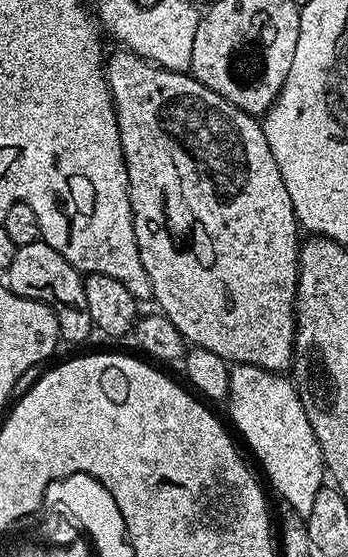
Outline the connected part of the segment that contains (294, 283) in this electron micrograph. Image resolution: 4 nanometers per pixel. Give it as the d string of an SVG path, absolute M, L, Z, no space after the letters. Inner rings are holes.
M129 49L118 50L122 51L105 60L104 70L110 96L114 99L122 155L126 158L126 176L130 182L130 208L134 214L134 236L138 242L140 261L154 290L153 302L156 301L162 306L159 307L161 314L165 315L168 321L172 321L172 325L176 325L187 344L208 349L234 365L247 363L262 367L265 371L285 372L294 361L294 302L298 296L300 231L296 213L290 210L292 197L288 197L288 188L284 185L284 177L280 177L276 157L272 157L272 149L268 149L261 122L255 116L236 109L236 105L224 101L220 93L212 93L212 89L205 87L193 75L159 67L157 63L152 63ZM258 159L264 159L266 167L258 167ZM146 207L150 207L152 213L151 226L146 224Z

